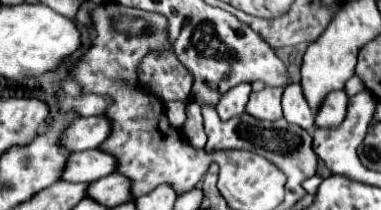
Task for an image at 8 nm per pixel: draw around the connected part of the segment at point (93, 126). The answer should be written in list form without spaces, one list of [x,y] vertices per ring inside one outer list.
[[[104,115],[94,117],[78,117],[70,121],[68,127],[60,133],[62,149],[66,151],[86,151],[96,149],[110,133],[110,121],[106,123]]]

